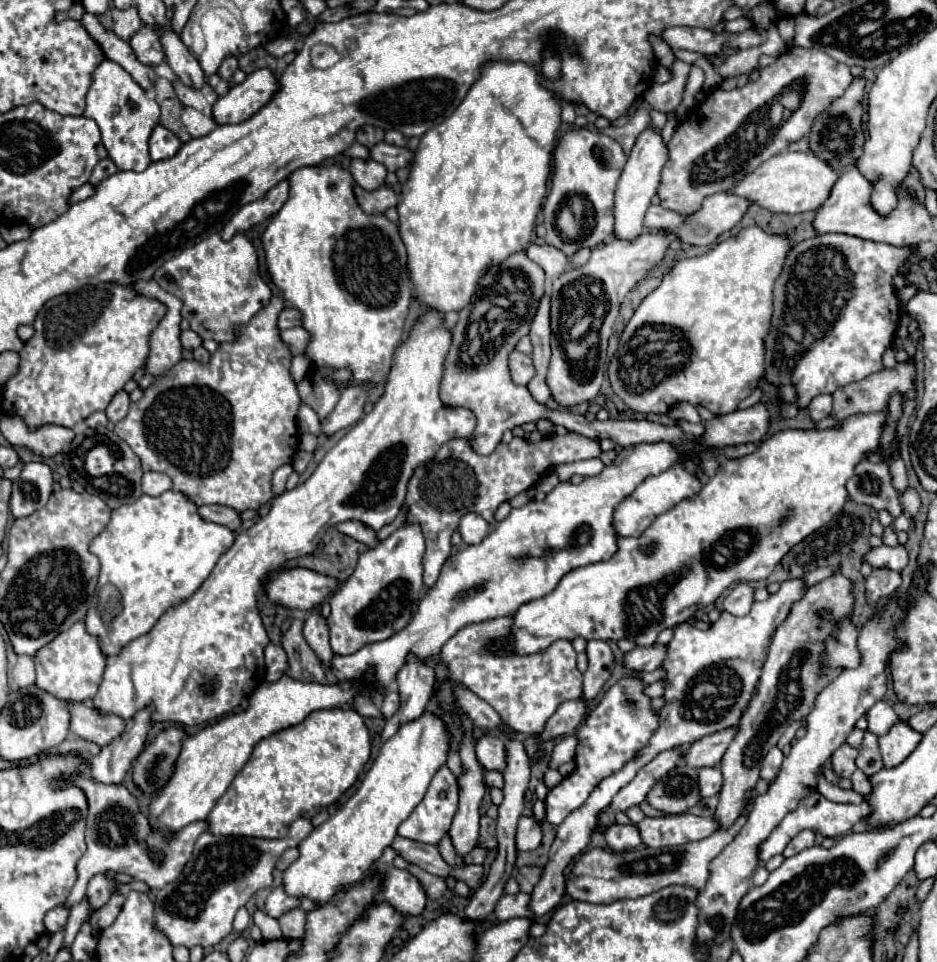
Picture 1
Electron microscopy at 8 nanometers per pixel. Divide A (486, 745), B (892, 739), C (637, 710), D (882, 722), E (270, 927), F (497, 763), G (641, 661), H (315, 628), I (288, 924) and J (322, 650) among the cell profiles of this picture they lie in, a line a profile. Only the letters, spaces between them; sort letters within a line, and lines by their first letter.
A F
B
C
D
E
G
H J
I

